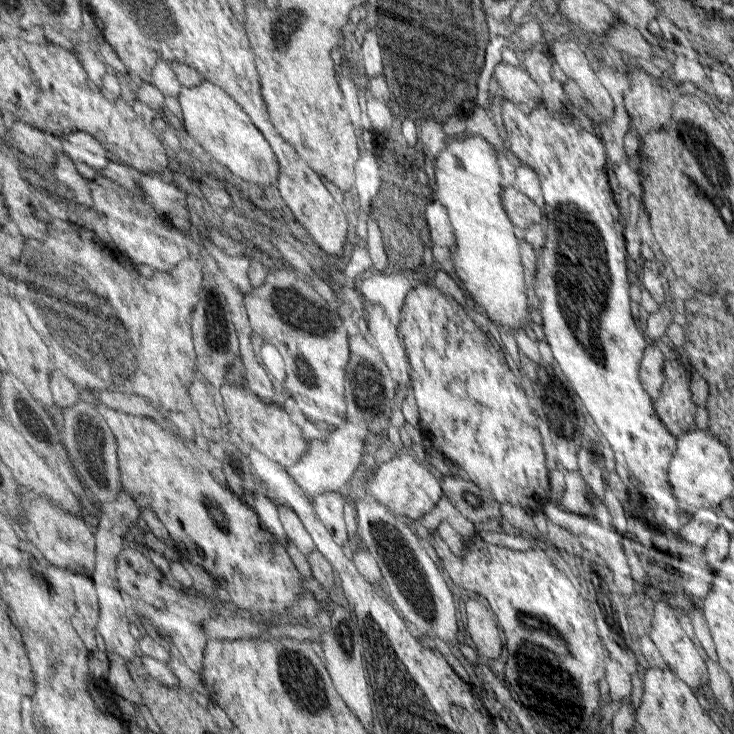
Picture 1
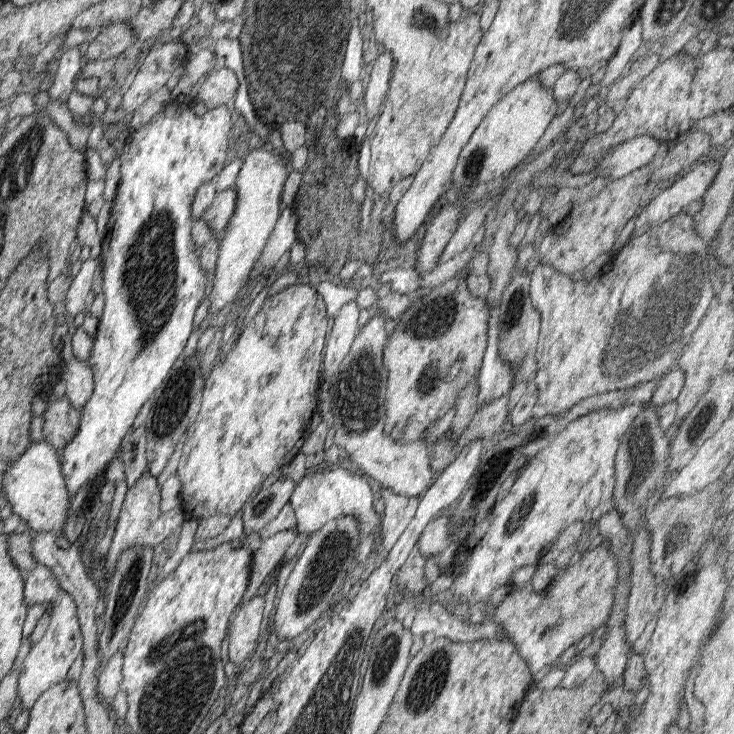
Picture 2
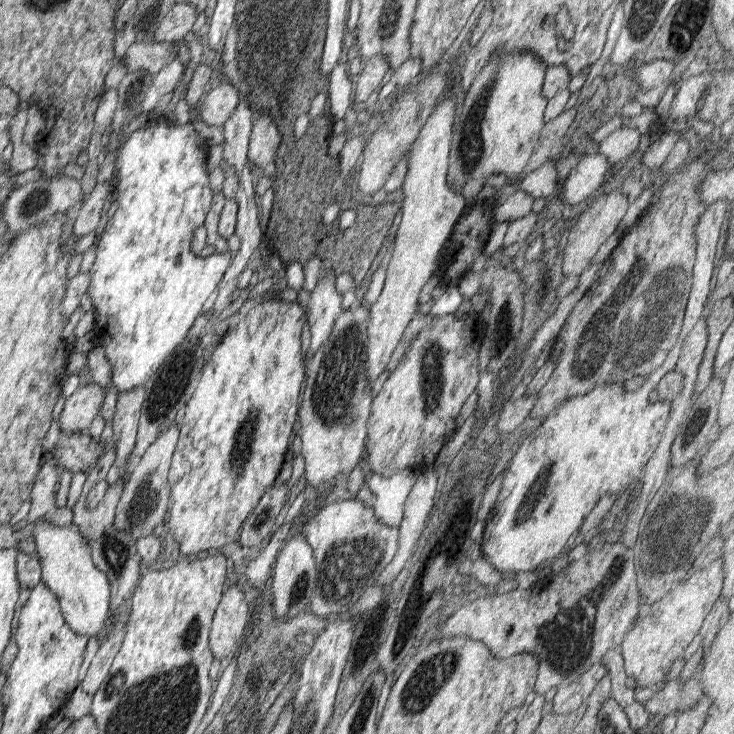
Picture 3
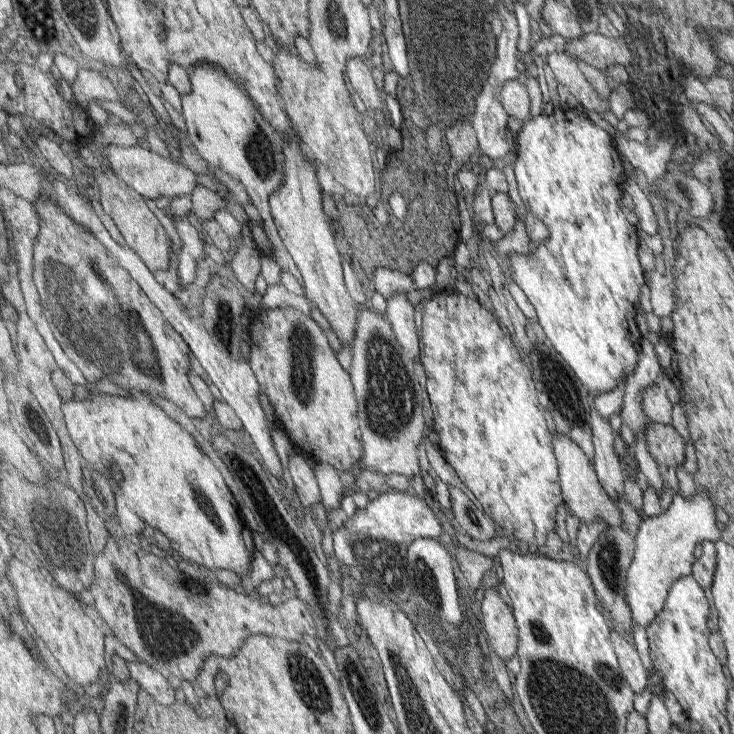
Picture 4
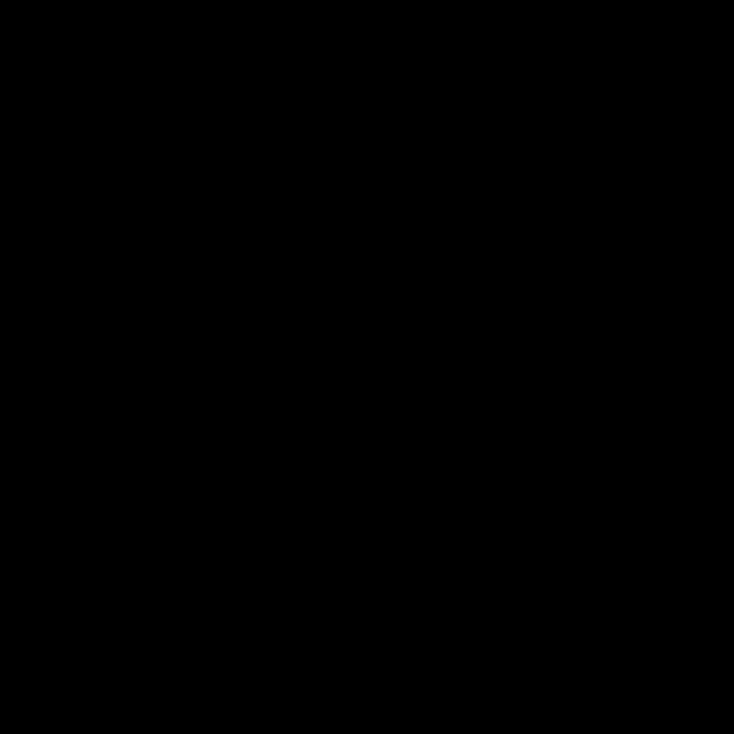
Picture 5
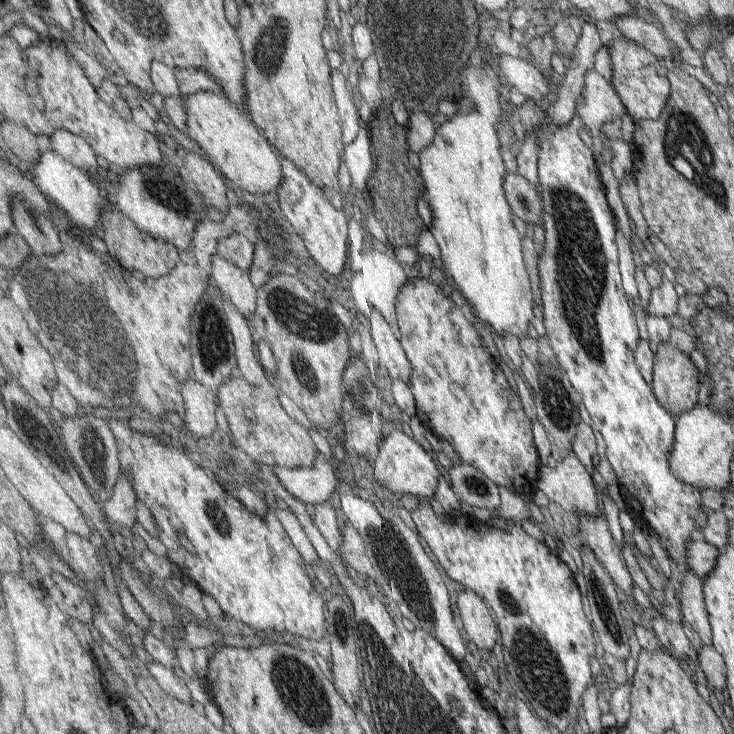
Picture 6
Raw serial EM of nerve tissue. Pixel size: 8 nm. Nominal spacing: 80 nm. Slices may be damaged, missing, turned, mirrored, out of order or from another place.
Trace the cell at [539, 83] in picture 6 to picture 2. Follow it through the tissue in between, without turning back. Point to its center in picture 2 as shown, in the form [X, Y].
[219, 88]

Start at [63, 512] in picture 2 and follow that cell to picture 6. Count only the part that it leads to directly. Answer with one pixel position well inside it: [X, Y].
[705, 440]

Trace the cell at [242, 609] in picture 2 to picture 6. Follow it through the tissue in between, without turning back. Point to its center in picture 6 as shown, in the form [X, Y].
[477, 619]

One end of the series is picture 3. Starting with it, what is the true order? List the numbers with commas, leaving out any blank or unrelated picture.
3, 4, 2, 1, 6

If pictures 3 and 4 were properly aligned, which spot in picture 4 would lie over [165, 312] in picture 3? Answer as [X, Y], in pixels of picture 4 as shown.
[568, 312]

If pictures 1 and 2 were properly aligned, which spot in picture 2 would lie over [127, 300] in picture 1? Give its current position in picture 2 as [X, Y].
[606, 300]

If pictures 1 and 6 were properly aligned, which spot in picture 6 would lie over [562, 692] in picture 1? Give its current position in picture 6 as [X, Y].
[560, 683]

